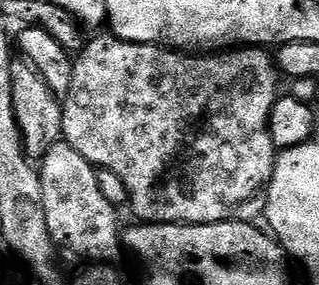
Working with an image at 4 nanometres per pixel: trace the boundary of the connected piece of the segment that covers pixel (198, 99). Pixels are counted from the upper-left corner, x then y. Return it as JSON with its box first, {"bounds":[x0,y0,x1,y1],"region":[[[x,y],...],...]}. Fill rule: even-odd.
{"bounds":[62,35,281,225],"region":[[[114,35],[95,37],[84,44],[74,58],[73,84],[66,97],[62,98],[63,140],[81,151],[96,170],[111,171],[121,179],[128,191],[129,209],[136,213],[138,220],[152,225],[212,225],[222,221],[246,221],[255,223],[266,214],[267,192],[273,179],[277,150],[273,135],[269,131],[269,119],[275,102],[281,96],[279,81],[281,74],[275,58],[263,47],[235,47],[230,51],[215,51],[210,55],[192,55],[187,51],[176,51],[162,45],[133,43]]]}

